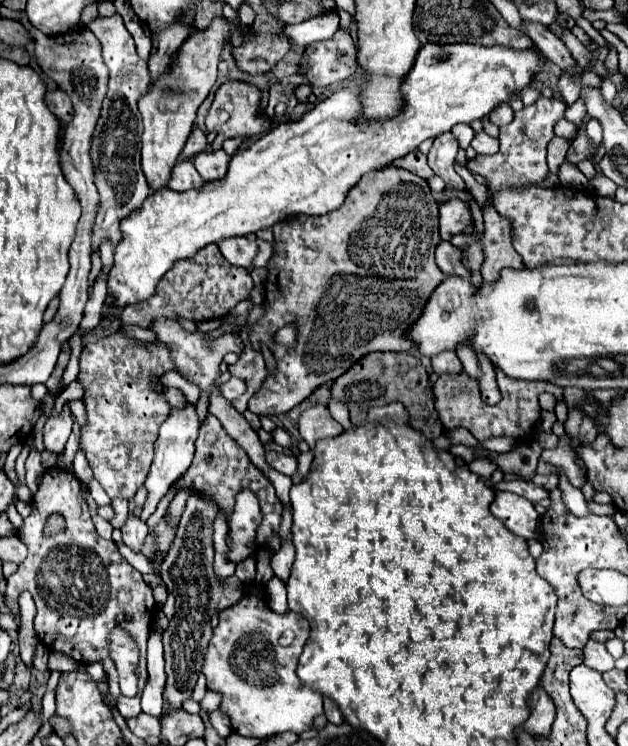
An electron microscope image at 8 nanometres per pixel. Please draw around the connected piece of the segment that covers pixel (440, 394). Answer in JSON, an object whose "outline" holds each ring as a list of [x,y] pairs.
{"outline":[[[498,371],[498,387],[502,393],[500,403],[494,407],[482,403],[478,385],[474,379],[470,379],[466,373],[462,375],[440,375],[434,383],[434,397],[436,397],[436,413],[446,429],[454,427],[466,427],[472,431],[472,435],[478,441],[490,439],[490,437],[514,437],[514,439],[532,440],[533,432],[536,433],[536,423],[542,417],[542,407],[538,403],[540,393],[550,393],[556,397],[556,401],[562,399],[562,387],[554,383],[534,383],[534,381],[518,381],[518,379],[506,379]]]}

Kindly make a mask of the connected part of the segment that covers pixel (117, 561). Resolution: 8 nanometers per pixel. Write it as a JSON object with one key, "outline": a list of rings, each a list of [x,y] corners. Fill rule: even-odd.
{"outline":[[[48,469],[42,475],[40,487],[32,497],[32,513],[18,529],[18,537],[28,547],[28,557],[18,565],[18,571],[6,579],[4,603],[12,615],[20,615],[18,597],[28,591],[36,603],[34,629],[40,641],[60,651],[82,665],[92,661],[104,661],[104,671],[110,681],[110,695],[118,701],[118,711],[128,719],[136,717],[140,709],[140,695],[126,697],[118,685],[116,663],[110,657],[110,631],[120,627],[130,637],[136,637],[140,649],[138,663],[138,693],[146,685],[146,641],[150,623],[154,621],[156,601],[152,587],[142,581],[142,573],[136,571],[124,557],[120,557],[116,543],[102,539],[92,523],[90,509],[80,491],[80,481],[64,469]],[[50,513],[62,513],[66,519],[66,531],[54,537],[44,537],[42,527]]]}

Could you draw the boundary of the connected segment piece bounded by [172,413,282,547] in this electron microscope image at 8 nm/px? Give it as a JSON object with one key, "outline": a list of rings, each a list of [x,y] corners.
{"outline":[[[212,413],[206,415],[206,419],[204,419],[204,423],[200,427],[200,435],[196,439],[196,457],[194,457],[194,463],[190,465],[190,469],[180,479],[174,481],[172,487],[176,489],[176,493],[186,489],[190,493],[202,495],[208,501],[214,501],[218,505],[218,511],[224,513],[226,519],[234,511],[236,495],[242,489],[250,489],[258,497],[260,511],[262,511],[262,521],[260,521],[260,525],[256,529],[256,539],[254,539],[256,547],[264,547],[268,543],[268,539],[280,531],[282,503],[276,497],[276,491],[274,491],[272,483],[262,475],[260,469],[256,469],[250,463],[250,459],[242,451],[242,447],[238,447],[238,443],[224,431],[222,423],[218,423],[218,419]]]}

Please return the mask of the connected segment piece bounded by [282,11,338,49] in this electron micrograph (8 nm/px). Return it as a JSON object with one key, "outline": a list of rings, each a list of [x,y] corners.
{"outline":[[[332,11],[326,15],[318,15],[314,19],[308,19],[304,23],[298,23],[298,25],[284,25],[282,35],[288,39],[292,47],[306,49],[310,43],[332,39],[336,29],[338,29],[338,13]]]}

